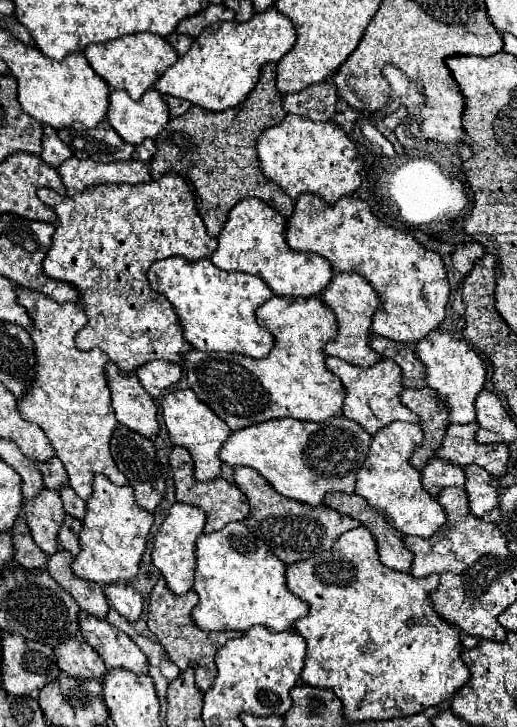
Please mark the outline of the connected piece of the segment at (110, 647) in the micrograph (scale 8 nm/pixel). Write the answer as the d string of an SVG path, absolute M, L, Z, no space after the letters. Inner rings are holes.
M89 615L81 619L81 633L87 637L89 645L101 655L107 669L123 667L141 675L149 673L147 655L111 623Z

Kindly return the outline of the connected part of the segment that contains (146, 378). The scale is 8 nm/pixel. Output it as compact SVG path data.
M151 361L137 371L137 377L151 397L159 397L165 389L181 379L181 367L177 363Z

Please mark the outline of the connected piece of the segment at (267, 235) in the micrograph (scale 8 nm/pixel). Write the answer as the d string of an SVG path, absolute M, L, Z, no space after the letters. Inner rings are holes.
M255 197L239 201L229 211L227 223L225 223L223 231L219 233L217 241L219 241L219 247L211 255L213 265L217 265L223 271L245 271L245 273L253 273L253 275L261 277L273 289L275 295L311 297L311 295L321 293L321 289L325 289L325 285L329 285L329 281L333 279L333 267L329 265L329 261L325 261L325 257L301 253L301 251L295 251L295 249L291 249L287 245L287 241L285 241L285 219L273 207L265 205L265 201L257 201Z

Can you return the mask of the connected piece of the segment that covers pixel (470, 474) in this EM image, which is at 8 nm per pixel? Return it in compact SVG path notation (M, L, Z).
M467 465L465 467L467 483L465 491L469 495L469 509L475 517L483 517L485 513L497 509L499 505L499 487L491 485L493 475L485 473L479 465Z

